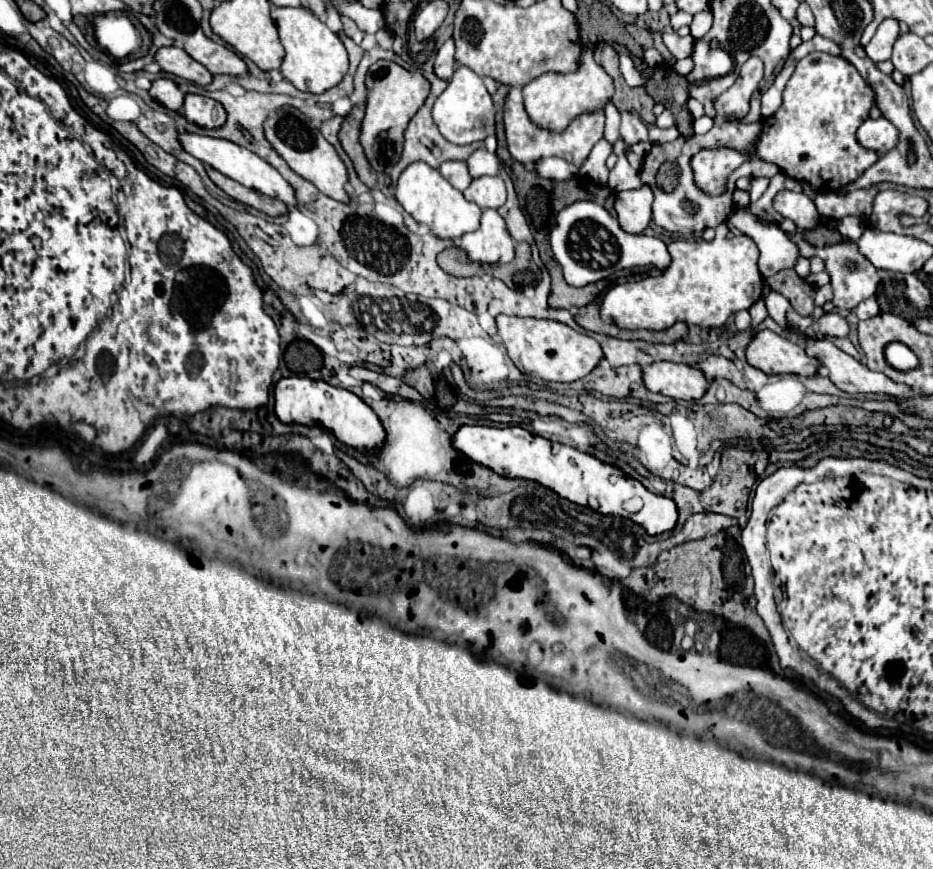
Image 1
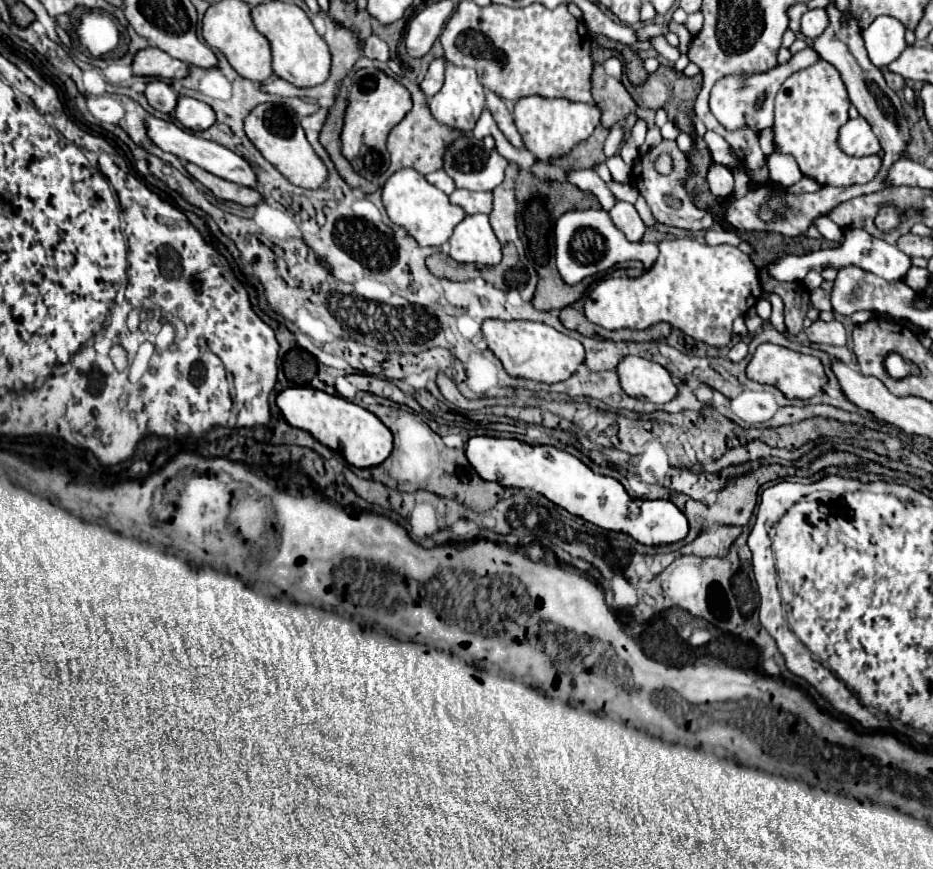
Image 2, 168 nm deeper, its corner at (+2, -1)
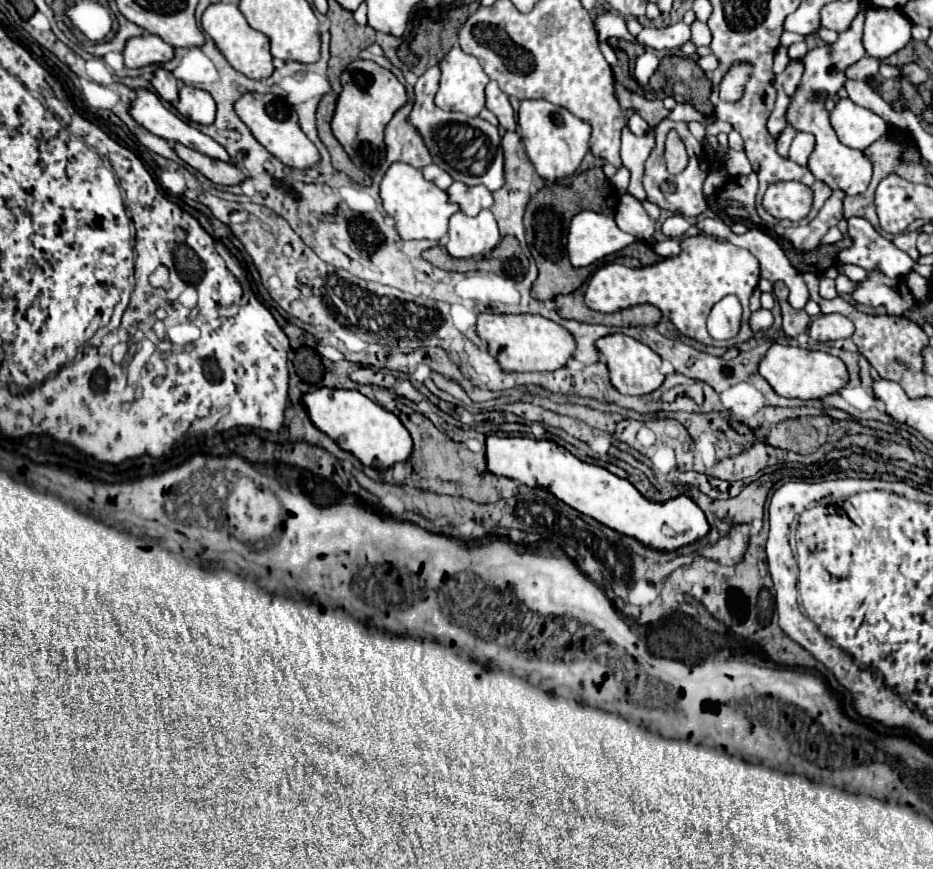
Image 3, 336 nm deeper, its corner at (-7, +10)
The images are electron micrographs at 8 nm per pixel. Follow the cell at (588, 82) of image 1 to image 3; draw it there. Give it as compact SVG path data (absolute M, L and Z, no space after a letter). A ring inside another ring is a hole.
M524 100L518 110L518 136L526 154L542 180L562 180L572 176L588 152L590 124L582 124L574 114L546 100Z

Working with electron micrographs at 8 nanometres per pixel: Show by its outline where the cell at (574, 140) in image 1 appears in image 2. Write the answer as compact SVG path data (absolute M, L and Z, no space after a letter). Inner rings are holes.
M487 93L487 107L489 107L491 115L495 117L499 129L501 129L503 135L507 137L507 141L509 141L513 147L517 147L517 149L525 149L525 143L523 143L523 139L521 139L521 135L519 135L519 131L517 131L517 127L515 127L513 115L511 115L509 109L505 107L503 99L501 99L499 95L495 95L495 93Z

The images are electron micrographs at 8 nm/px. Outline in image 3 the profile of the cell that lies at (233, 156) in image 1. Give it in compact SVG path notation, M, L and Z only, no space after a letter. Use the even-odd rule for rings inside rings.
M138 88L134 92L136 92L136 96L134 96L128 112L140 126L144 126L152 134L156 134L168 142L180 142L210 158L224 160L224 162L230 160L230 156L226 156L226 150L220 144L214 144L214 140L210 140L210 136L198 132L194 126L190 126L188 122L184 122L176 114L172 114L168 108L164 108L164 104L160 102L160 98L154 92L144 90L144 88Z

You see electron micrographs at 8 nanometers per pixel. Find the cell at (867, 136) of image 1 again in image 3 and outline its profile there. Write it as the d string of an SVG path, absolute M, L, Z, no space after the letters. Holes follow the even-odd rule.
M842 98L830 110L830 124L838 140L856 150L864 150L886 134L886 122L872 110L854 104L850 98Z

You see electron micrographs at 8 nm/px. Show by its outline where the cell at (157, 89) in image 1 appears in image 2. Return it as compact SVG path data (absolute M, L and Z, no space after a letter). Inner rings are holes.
M165 81L147 83L145 97L147 97L149 105L161 113L173 113L177 107L177 91L173 91L171 85Z

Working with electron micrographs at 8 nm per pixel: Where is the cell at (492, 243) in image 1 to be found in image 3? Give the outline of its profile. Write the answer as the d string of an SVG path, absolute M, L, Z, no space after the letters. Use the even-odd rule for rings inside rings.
M482 210L478 216L470 218L462 212L450 216L448 228L448 242L446 250L454 258L470 258L482 256L496 248L500 242L498 226L494 224L494 216L490 210Z

